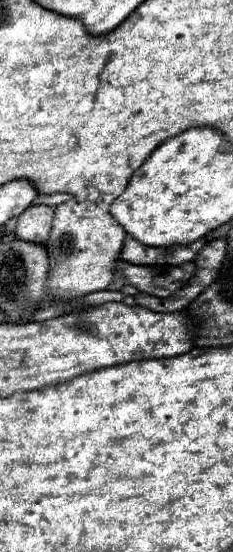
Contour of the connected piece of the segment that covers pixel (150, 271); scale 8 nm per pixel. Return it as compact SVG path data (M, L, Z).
M193 262L181 264L181 266L125 264L123 274L129 280L129 284L135 286L139 292L145 292L145 294L151 294L157 298L167 298L191 280L193 270L195 270Z

